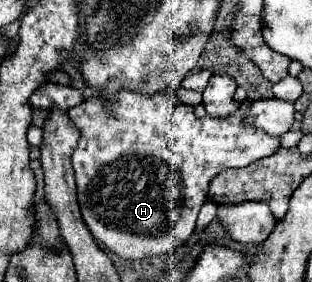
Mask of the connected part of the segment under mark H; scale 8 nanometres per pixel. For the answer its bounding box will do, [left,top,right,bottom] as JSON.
[67,91,281,261]

